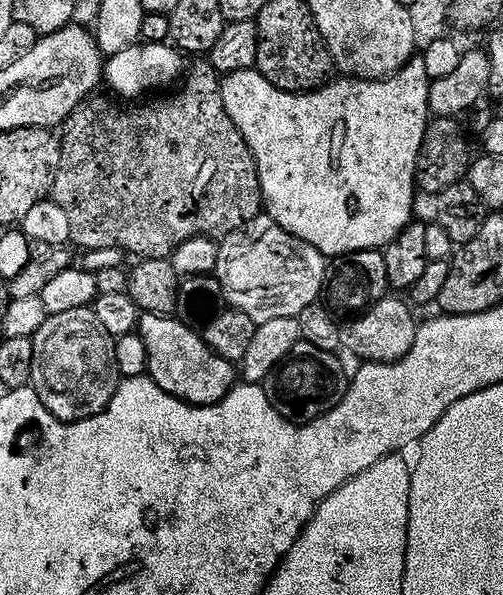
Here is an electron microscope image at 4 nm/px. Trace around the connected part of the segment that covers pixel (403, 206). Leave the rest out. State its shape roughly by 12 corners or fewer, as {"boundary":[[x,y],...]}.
{"boundary":[[424,59],[221,82],[276,227],[327,258],[414,223]]}

